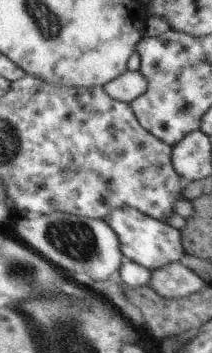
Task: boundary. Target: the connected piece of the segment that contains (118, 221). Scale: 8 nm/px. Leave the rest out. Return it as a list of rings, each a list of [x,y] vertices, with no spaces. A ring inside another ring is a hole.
[[[123,209],[109,214],[105,221],[108,221],[113,230],[120,235],[124,242],[124,255],[127,260],[147,268],[148,270],[164,269],[165,266],[172,265],[173,262],[181,262],[185,258],[183,233],[160,219],[142,214],[139,210]]]

